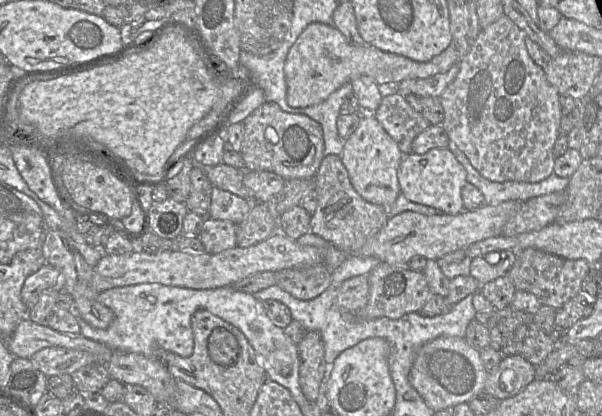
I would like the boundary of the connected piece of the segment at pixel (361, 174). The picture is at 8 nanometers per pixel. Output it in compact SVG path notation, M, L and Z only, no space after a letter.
M361 111L361 115L359 126L344 142L340 157L355 191L369 203L389 207L400 194L397 171L404 155L373 114Z

